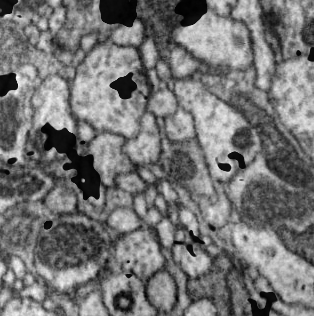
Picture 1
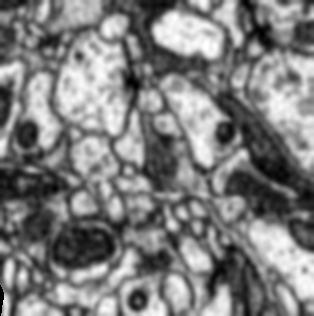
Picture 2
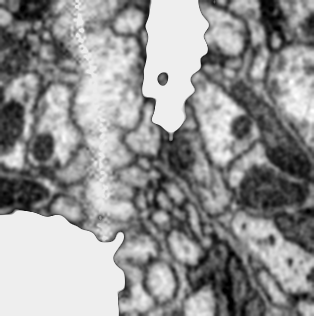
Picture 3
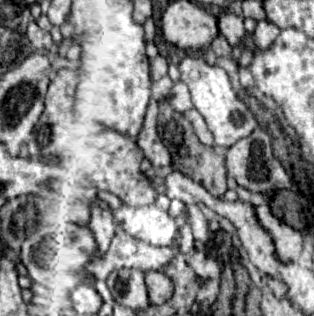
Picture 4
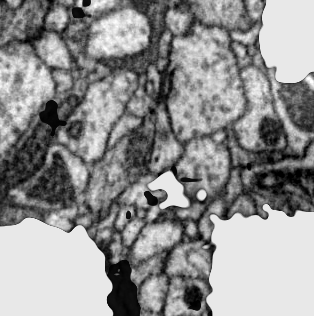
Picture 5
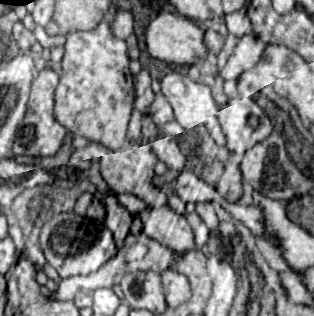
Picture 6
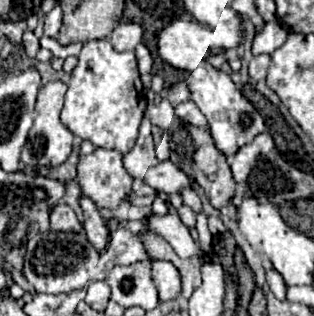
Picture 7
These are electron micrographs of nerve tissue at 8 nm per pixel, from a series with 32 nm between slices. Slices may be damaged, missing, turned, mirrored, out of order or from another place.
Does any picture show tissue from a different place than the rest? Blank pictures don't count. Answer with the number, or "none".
none

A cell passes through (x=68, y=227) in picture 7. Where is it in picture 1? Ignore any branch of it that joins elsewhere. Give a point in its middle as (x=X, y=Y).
(x=61, y=201)

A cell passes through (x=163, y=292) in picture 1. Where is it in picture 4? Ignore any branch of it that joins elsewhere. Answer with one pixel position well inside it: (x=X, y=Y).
(x=161, y=289)

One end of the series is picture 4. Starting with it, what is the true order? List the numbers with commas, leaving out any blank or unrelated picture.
4, 6, 5, 7, 2, 3, 1

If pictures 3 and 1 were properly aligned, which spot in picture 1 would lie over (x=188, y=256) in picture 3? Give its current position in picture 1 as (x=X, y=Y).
(x=188, y=265)

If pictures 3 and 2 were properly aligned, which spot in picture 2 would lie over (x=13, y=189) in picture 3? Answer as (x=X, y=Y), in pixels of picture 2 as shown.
(x=29, y=181)

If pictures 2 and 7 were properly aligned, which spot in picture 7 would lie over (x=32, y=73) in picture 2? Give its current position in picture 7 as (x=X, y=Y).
(x=42, y=86)

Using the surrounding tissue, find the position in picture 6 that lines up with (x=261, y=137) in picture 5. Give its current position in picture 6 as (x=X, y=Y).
(x=36, y=143)

